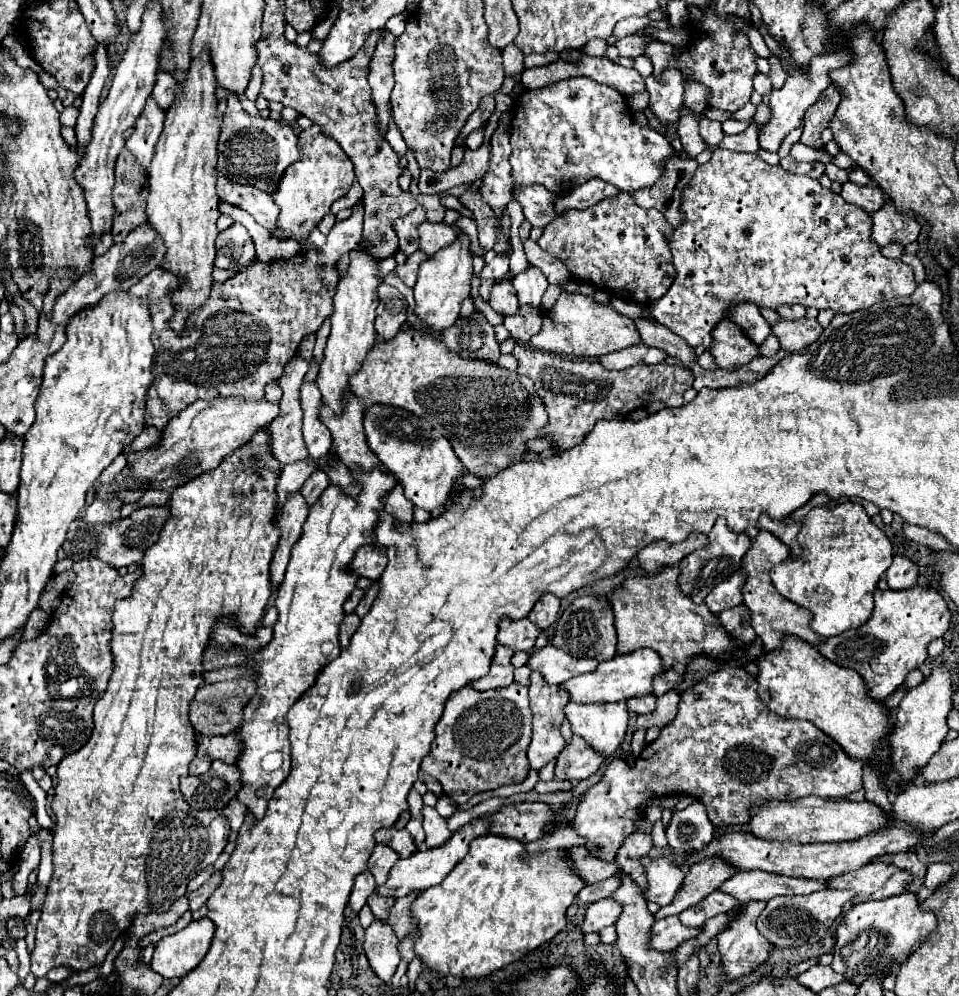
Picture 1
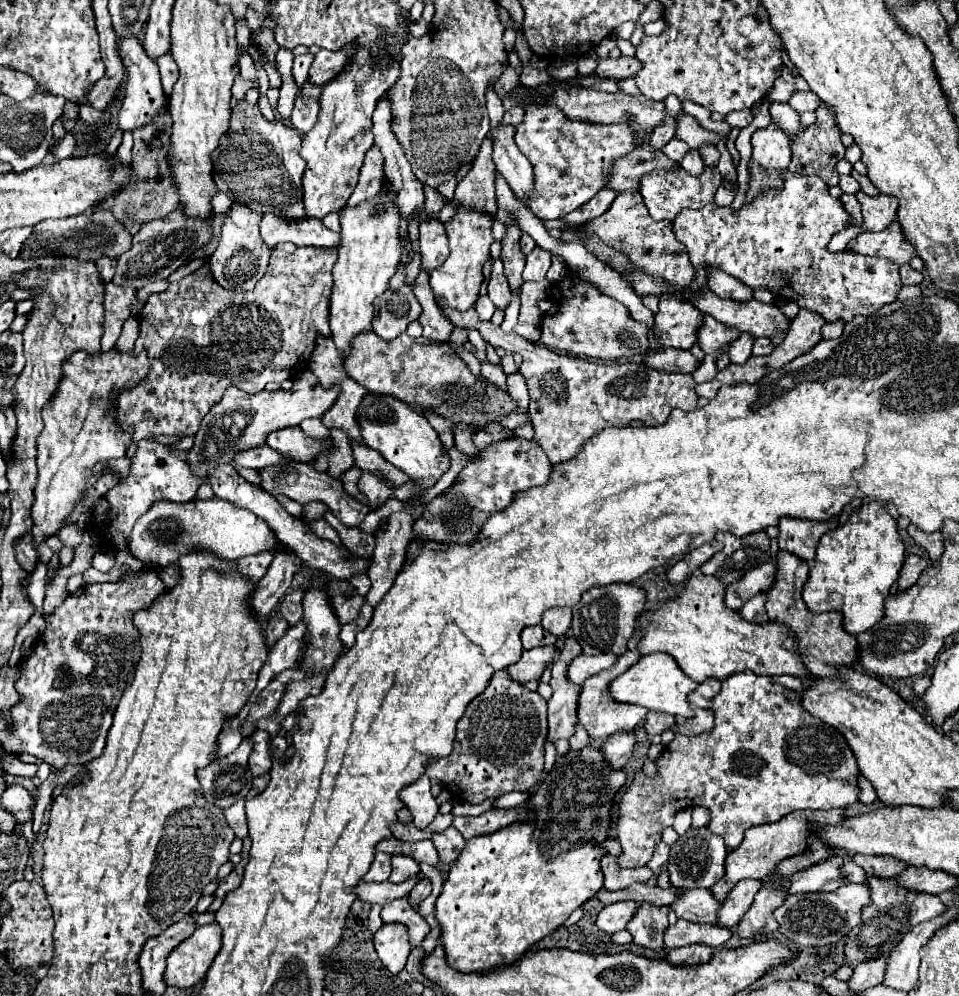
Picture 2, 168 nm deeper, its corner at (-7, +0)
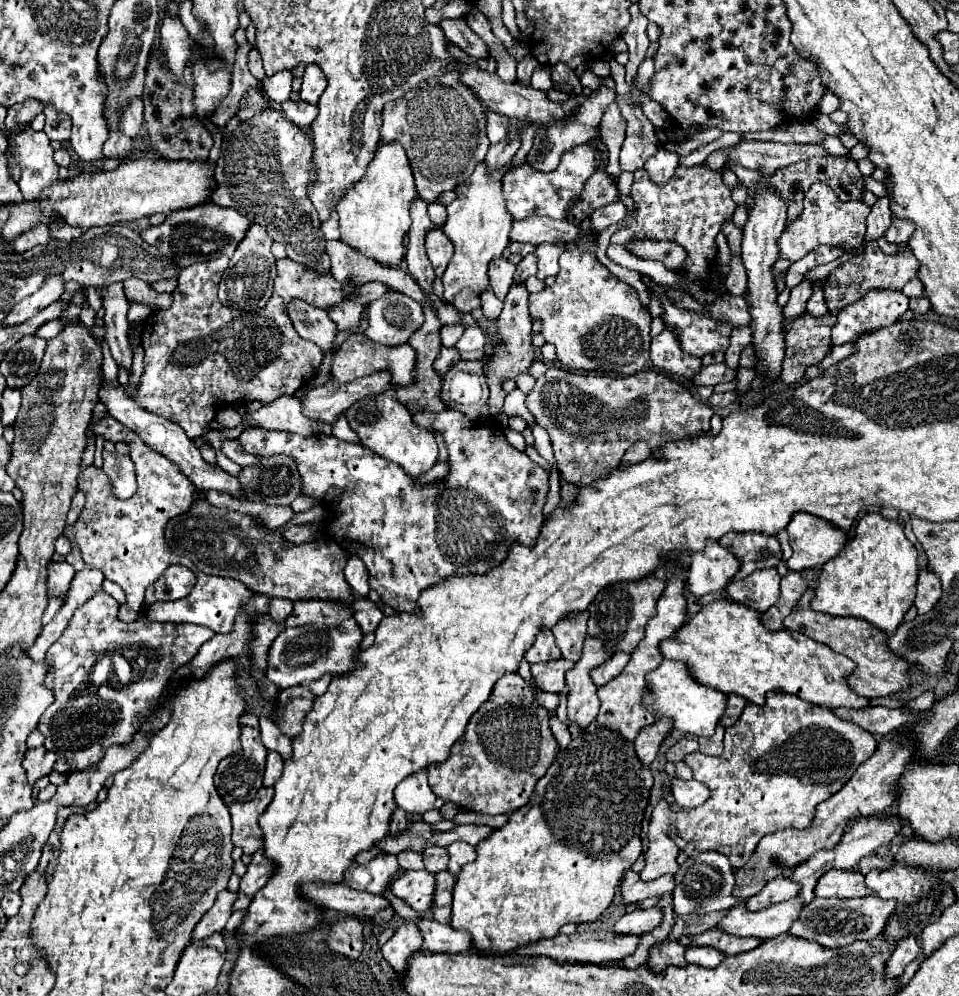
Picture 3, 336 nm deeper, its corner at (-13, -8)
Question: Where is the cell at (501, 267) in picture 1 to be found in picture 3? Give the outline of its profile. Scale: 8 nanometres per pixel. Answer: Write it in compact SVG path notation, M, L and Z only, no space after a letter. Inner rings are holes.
M478 327L466 328L462 337L459 339L455 347L462 351L473 351L475 349L484 349L486 338Z

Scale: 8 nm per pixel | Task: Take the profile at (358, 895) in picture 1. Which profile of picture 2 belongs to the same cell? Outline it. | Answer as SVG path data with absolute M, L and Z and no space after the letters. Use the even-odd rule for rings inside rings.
M376 853L376 859L372 861L372 867L368 875L362 878L362 881L386 881L390 877L392 865L390 865L390 855L386 853Z

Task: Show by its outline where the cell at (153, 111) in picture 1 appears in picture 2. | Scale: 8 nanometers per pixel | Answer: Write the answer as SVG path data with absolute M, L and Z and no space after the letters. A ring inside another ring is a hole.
M124 37L118 39L118 53L122 57L122 63L126 67L126 81L124 81L124 97L120 107L120 129L122 131L134 131L136 127L148 125L152 119L162 115L168 105L168 97L160 85L158 65L146 55L138 39Z

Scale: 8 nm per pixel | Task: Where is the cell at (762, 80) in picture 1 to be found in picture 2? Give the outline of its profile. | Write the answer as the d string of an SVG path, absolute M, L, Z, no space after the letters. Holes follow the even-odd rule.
M771 102L770 113L772 113L772 121L778 121L778 125L782 125L784 131L790 133L800 133L800 115L788 105L788 103Z

